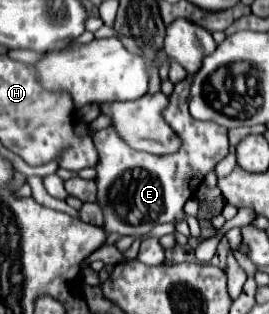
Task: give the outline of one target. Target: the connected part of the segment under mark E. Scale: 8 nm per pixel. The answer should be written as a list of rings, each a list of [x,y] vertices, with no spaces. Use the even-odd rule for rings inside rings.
[[[191,77],[175,85],[173,95],[169,97],[171,105],[163,111],[163,117],[179,135],[182,146],[175,155],[151,155],[131,149],[113,127],[101,129],[93,135],[95,147],[99,151],[97,163],[97,185],[99,185],[99,205],[105,213],[105,231],[119,235],[143,237],[157,223],[171,223],[183,211],[187,199],[191,199],[211,171],[227,153],[227,129],[215,123],[195,121],[187,109],[187,85]]]

